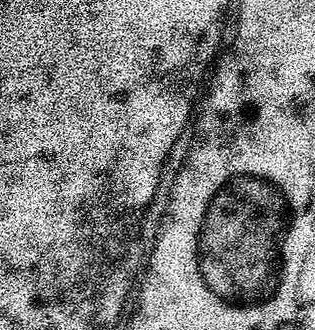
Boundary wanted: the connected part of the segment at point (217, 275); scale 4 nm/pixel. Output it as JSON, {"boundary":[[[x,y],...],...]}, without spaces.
{"boundary":[[[260,184],[255,201],[247,187],[230,185],[203,205],[203,255],[205,277],[221,295],[243,295],[239,305],[257,302],[264,287],[277,287],[273,269],[273,241],[287,241],[291,229],[285,229],[287,219],[299,213],[299,203],[279,201],[277,187]]]}

